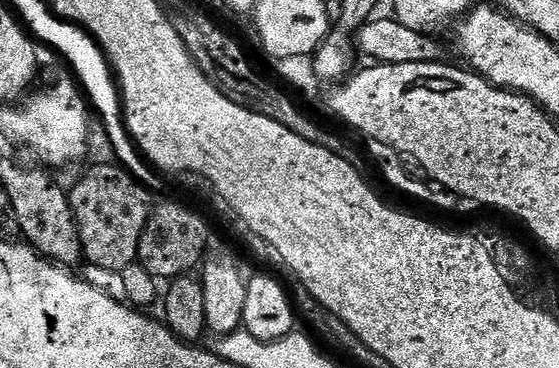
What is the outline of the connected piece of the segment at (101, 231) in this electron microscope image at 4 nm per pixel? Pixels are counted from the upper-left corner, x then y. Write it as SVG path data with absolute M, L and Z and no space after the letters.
M117 163L109 166L93 165L78 179L77 186L68 190L69 202L77 220L77 230L81 236L84 260L90 261L97 269L120 271L137 261L139 239L143 235L151 212L148 191L127 170L120 169L119 166L120 164Z

